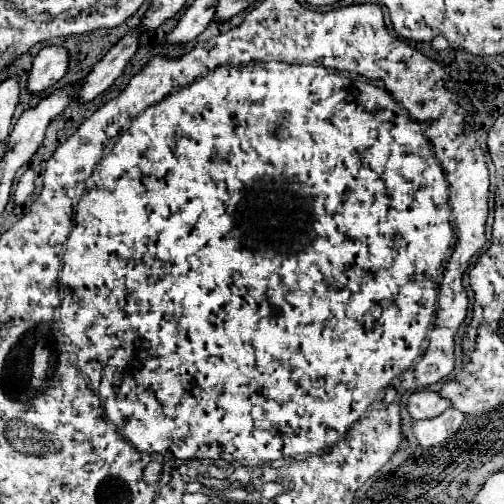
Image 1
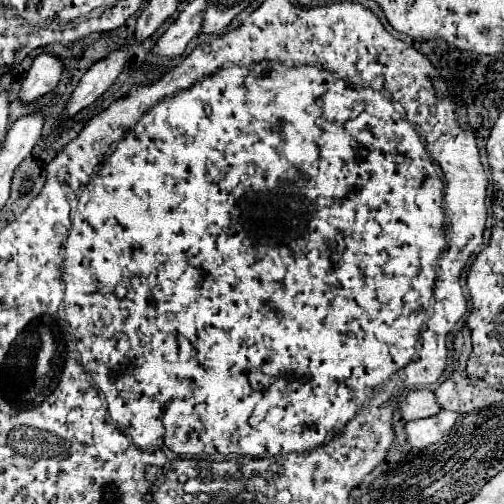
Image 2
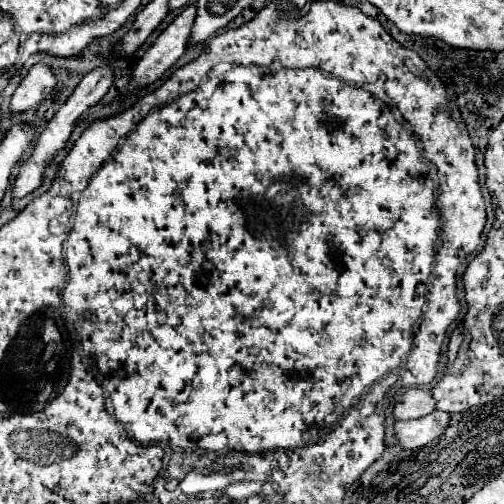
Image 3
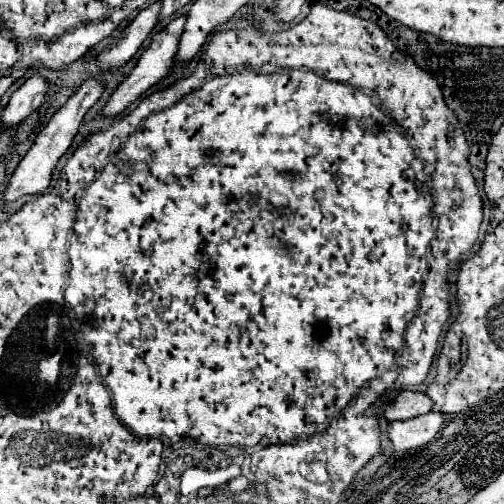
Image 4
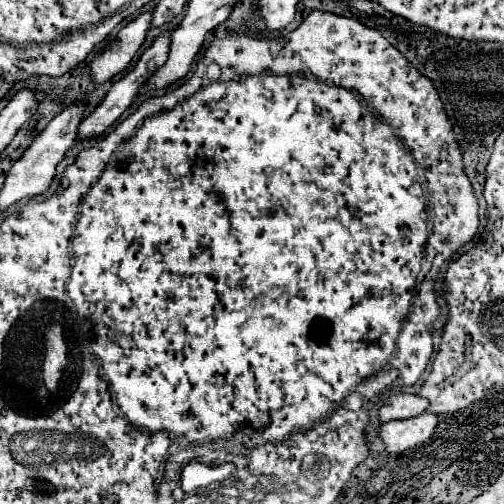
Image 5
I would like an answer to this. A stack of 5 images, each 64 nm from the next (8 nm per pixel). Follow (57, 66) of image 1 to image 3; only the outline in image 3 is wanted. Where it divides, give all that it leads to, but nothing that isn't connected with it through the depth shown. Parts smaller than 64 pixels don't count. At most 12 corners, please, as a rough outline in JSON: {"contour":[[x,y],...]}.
{"contour":[[34,64],[16,88],[10,110],[24,112],[56,86],[54,70]]}

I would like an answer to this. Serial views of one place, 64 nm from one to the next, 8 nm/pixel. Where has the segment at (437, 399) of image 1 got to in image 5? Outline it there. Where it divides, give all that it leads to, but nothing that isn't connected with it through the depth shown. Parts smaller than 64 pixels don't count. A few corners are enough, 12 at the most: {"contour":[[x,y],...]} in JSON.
{"contour":[[394,394],[380,420],[406,420],[428,410],[418,394]]}

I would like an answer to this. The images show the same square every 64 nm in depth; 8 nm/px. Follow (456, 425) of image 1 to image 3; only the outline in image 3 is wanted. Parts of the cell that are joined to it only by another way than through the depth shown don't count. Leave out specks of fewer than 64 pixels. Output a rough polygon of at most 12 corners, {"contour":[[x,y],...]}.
{"contour":[[434,410],[396,422],[404,448],[422,448],[444,434],[452,416]]}

